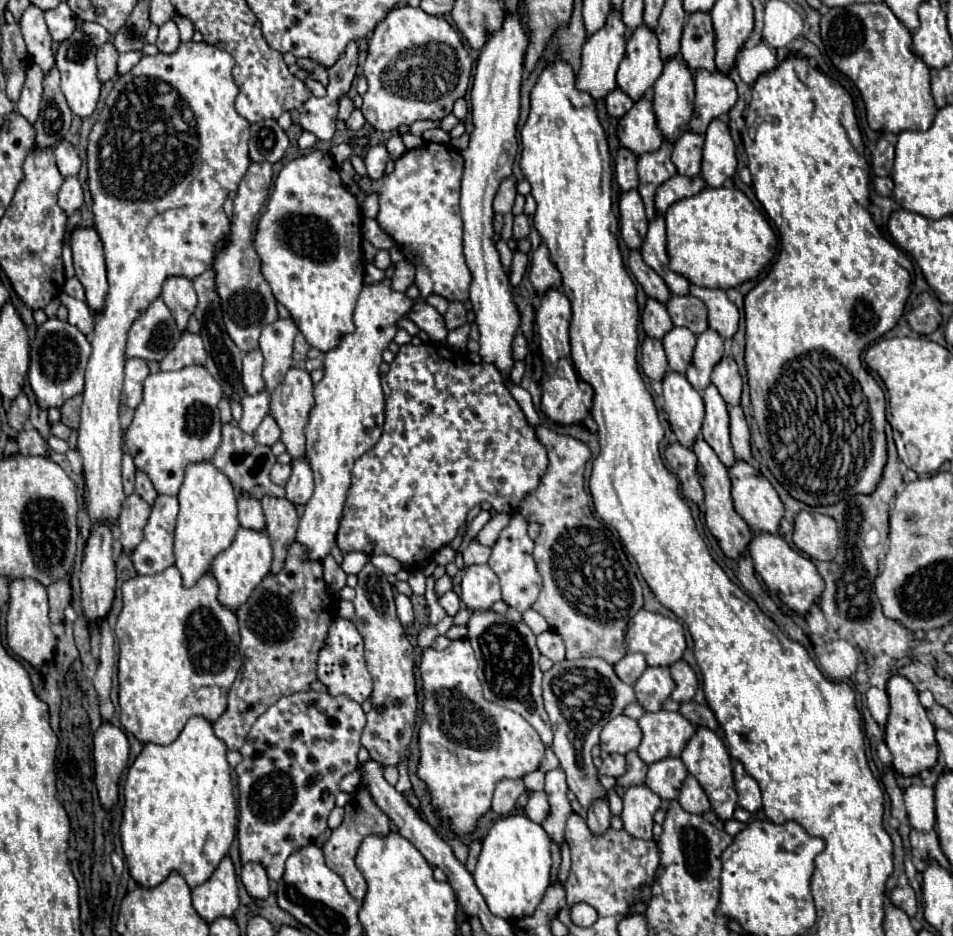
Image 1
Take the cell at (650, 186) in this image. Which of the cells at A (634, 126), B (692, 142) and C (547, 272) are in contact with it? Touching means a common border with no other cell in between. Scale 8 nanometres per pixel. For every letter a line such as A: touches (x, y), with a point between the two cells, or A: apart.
A: touches (652, 151)
B: touches (672, 159)
C: apart

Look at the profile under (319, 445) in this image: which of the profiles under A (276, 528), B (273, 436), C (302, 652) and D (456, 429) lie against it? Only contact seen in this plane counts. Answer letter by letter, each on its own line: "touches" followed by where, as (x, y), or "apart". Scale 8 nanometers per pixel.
A: touches (297, 528)
B: apart
C: touches (308, 551)
D: touches (361, 455)

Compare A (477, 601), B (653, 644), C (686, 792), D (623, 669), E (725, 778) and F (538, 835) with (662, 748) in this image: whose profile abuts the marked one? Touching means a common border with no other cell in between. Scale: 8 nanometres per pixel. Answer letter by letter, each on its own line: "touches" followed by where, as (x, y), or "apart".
A: apart
B: apart
C: apart
D: apart
E: touches (687, 742)
F: apart

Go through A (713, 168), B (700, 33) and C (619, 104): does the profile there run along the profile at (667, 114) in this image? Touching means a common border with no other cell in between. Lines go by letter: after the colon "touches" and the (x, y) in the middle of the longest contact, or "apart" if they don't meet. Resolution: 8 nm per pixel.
A: apart
B: touches (685, 62)
C: apart

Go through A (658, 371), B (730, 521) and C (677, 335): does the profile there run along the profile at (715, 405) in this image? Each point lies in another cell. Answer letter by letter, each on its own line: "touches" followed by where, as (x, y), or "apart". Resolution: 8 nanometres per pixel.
A: apart
B: touches (714, 451)
C: apart

